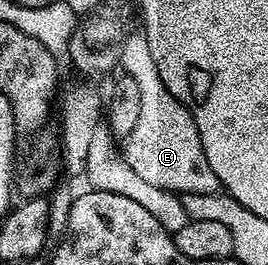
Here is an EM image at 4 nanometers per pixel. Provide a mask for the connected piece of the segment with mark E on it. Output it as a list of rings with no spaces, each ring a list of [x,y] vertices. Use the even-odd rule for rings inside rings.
[[[128,32],[119,52],[119,65],[122,72],[131,77],[141,91],[141,115],[137,115],[133,131],[125,138],[124,145],[127,146],[121,149],[129,167],[133,167],[133,171],[137,171],[141,179],[153,183],[153,187],[161,187],[171,193],[219,193],[219,180],[217,175],[213,175],[213,167],[209,167],[209,159],[205,159],[201,135],[197,135],[191,112],[161,83],[157,65],[149,55],[149,43],[142,32]]]

